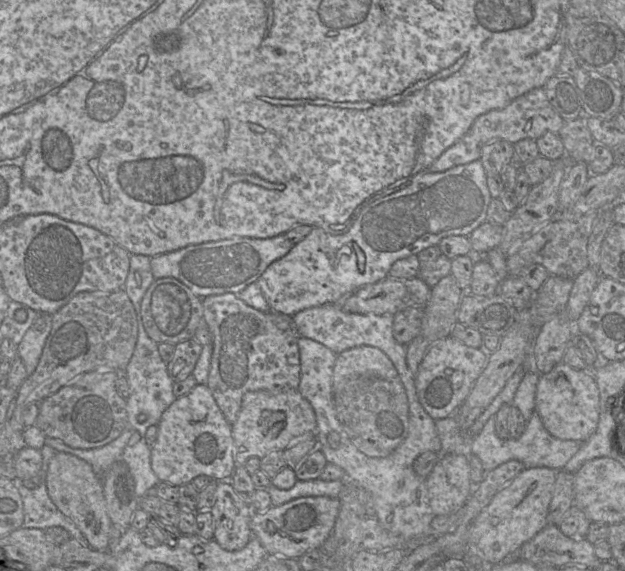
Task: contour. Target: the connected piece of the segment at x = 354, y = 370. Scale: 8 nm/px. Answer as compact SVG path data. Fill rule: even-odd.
M372 346L354 347L337 355L332 379L333 395L350 378L361 375L386 380L399 378L392 361L383 351Z

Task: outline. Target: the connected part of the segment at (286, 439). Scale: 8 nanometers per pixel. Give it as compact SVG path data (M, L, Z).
M283 390L280 392L251 391L244 394L241 408L234 424L231 425L234 441L235 469L242 466L251 457L262 459L274 450L284 451L293 442L305 434L316 434L316 417L311 404L298 390Z

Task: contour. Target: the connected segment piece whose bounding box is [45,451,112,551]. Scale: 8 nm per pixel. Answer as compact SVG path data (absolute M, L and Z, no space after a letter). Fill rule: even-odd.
M56 451L49 462L45 482L52 502L74 522L86 537L89 546L94 550L107 551L112 522L108 515L101 480L91 465L75 455Z

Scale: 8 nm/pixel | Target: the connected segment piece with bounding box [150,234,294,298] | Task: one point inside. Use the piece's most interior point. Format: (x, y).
(225, 266)

